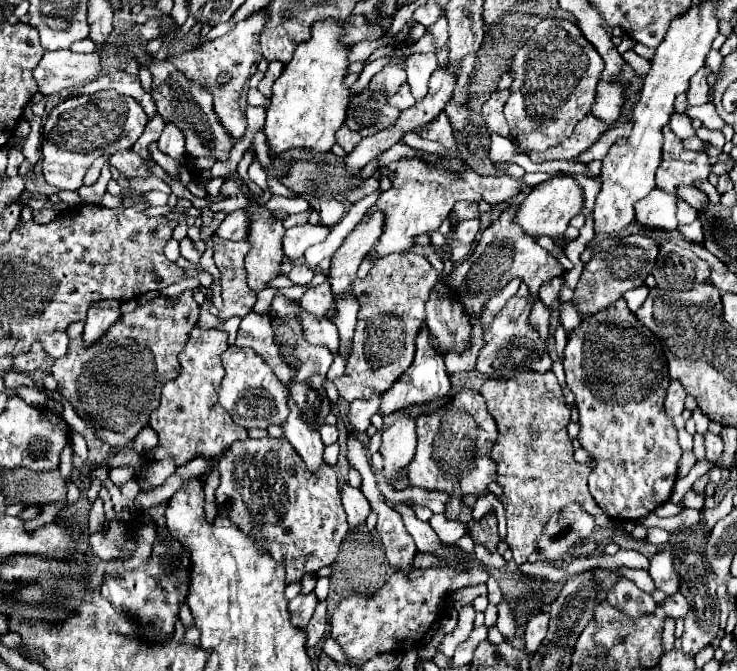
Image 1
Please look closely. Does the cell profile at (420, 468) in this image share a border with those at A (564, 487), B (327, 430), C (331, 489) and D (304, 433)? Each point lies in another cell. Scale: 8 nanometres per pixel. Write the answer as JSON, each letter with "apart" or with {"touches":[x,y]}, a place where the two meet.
{"A":{"touches":[497,431]},"B":"apart","C":"apart","D":"apart"}

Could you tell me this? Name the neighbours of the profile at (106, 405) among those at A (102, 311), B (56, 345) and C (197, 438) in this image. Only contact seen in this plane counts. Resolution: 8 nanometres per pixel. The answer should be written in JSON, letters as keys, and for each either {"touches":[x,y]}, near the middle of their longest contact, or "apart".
{"A":{"touches":[102,337]},"B":{"touches":[66,351]},"C":{"touches":[171,380]}}

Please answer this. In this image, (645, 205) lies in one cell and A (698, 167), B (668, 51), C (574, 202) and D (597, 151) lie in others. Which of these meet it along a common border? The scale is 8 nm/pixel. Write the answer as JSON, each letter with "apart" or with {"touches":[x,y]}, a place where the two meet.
{"A":{"touches":[666,193]},"B":{"touches":[638,201]},"C":"apart","D":"apart"}

